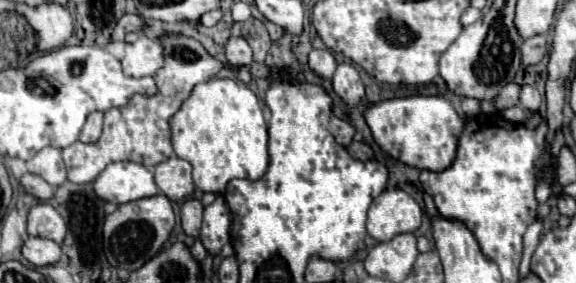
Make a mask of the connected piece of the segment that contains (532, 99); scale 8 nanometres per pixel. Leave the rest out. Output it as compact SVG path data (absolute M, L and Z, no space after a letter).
M522 85L522 89L520 89L520 103L522 103L526 109L530 109L530 111L538 111L542 99L540 99L540 93L536 91L536 87L532 87L532 85Z

